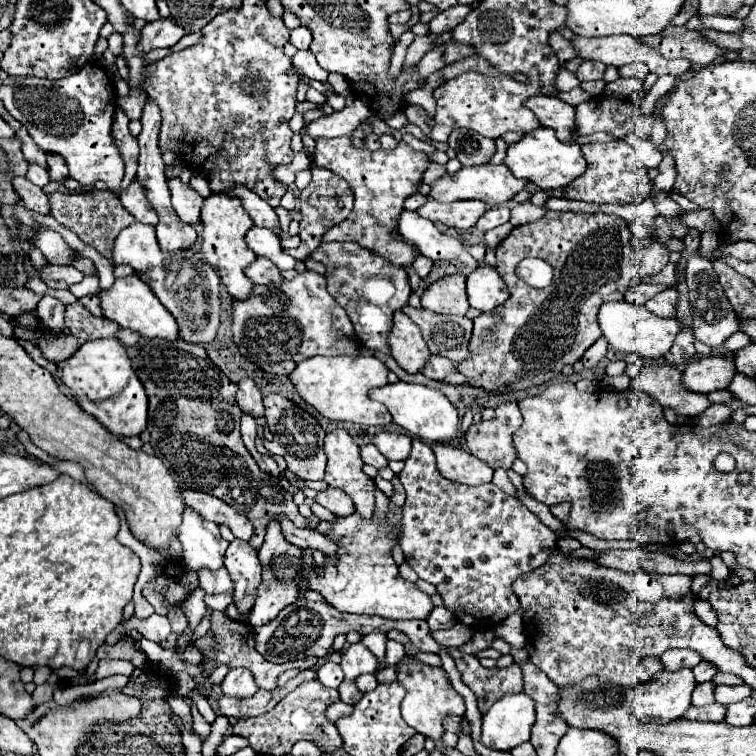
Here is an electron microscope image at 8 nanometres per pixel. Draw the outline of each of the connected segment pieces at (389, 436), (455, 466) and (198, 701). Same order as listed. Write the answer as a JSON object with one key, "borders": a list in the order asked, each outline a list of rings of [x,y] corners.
{"borders":[[[[381,431],[373,437],[373,445],[385,455],[387,461],[403,461],[411,451],[411,437],[397,431]]],[[[437,443],[433,447],[433,453],[437,457],[439,473],[449,481],[465,485],[483,485],[493,479],[493,469],[489,469],[489,465],[473,457],[469,451],[463,451],[449,443]]],[[[195,690],[190,694],[190,698],[195,703],[206,722],[212,724],[216,719],[216,714],[210,706],[208,699],[201,697],[201,695]]]]}

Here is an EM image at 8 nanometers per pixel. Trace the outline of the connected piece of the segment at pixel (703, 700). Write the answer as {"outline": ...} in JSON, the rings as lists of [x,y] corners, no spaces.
{"outline":[[[703,683],[703,685],[697,685],[697,687],[695,687],[695,691],[693,691],[693,705],[701,707],[701,705],[715,703],[713,687],[715,687],[715,683]]]}

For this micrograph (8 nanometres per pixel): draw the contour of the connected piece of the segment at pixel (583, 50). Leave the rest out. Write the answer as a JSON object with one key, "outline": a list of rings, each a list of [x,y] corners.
{"outline":[[[609,35],[609,37],[597,37],[597,39],[587,39],[587,37],[571,37],[573,49],[579,59],[593,59],[601,61],[605,65],[621,67],[633,61],[643,61],[647,63],[649,71],[655,75],[681,75],[689,67],[689,61],[685,59],[665,59],[657,49],[651,49],[643,45],[639,39],[631,35]]]}

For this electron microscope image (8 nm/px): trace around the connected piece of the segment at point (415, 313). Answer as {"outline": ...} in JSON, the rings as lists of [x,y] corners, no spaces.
{"outline":[[[405,305],[405,309],[401,311],[421,327],[423,339],[431,353],[449,357],[453,363],[459,363],[469,357],[467,345],[471,333],[467,331],[471,331],[473,327],[471,319],[457,315],[441,315],[423,307],[415,309],[411,305]]]}

